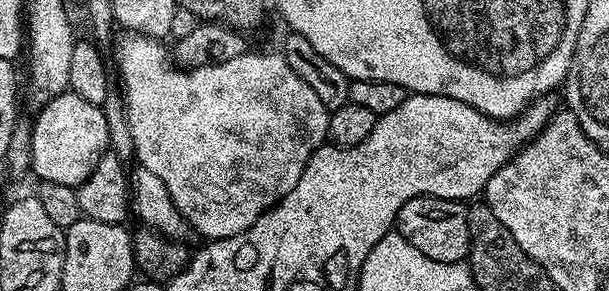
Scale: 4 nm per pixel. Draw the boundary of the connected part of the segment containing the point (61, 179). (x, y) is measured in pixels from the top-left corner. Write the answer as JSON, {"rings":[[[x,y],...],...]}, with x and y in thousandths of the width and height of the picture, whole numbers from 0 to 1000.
{"rings":[[[112,309],[97,333],[77,347],[74,368],[59,385],[61,412],[51,423],[51,553],[53,598],[62,601],[67,629],[89,625],[94,639],[125,646],[143,608],[149,608],[149,581],[163,567],[163,553],[181,515],[176,409],[166,368],[149,361],[149,347],[136,347],[123,316]]]}

